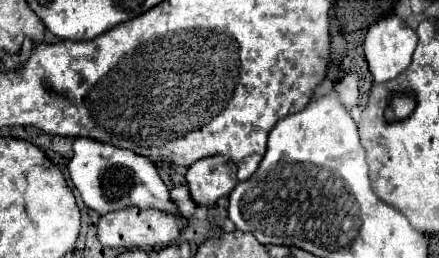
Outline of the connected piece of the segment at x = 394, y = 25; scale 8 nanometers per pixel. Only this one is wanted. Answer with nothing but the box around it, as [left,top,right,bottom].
[364,16,418,82]

